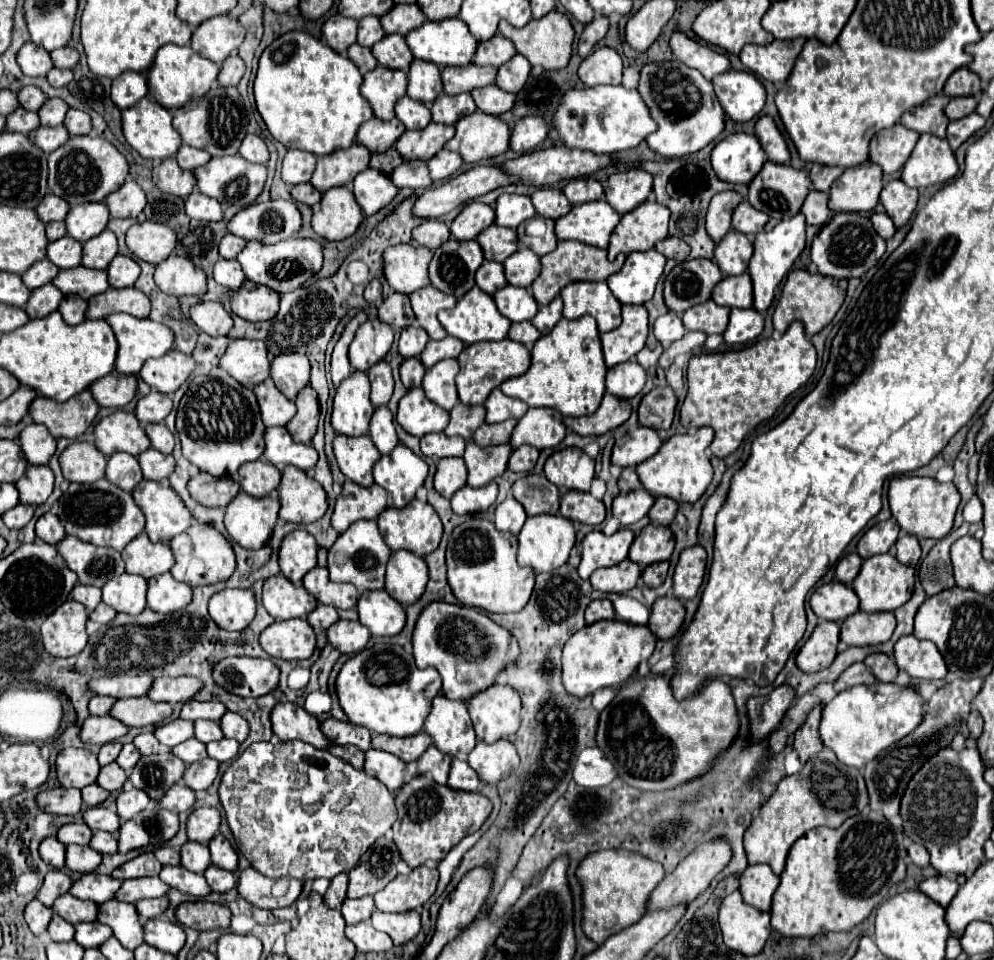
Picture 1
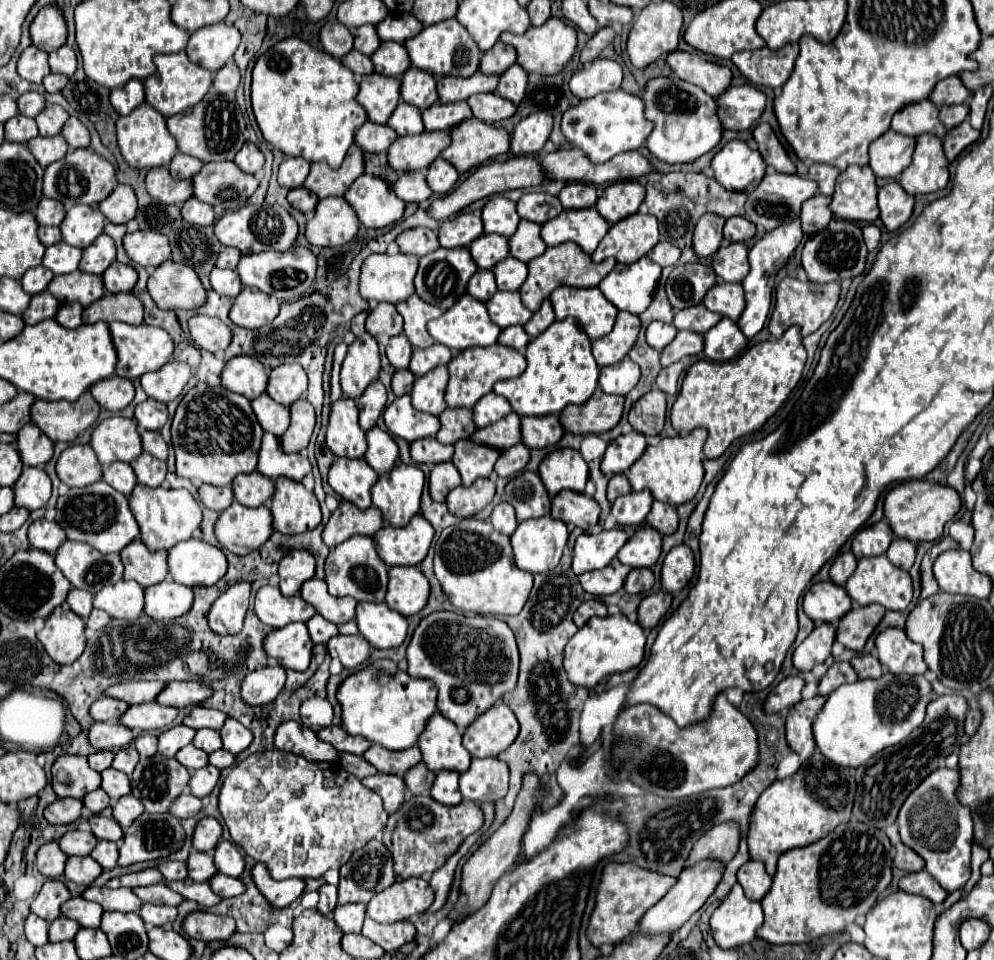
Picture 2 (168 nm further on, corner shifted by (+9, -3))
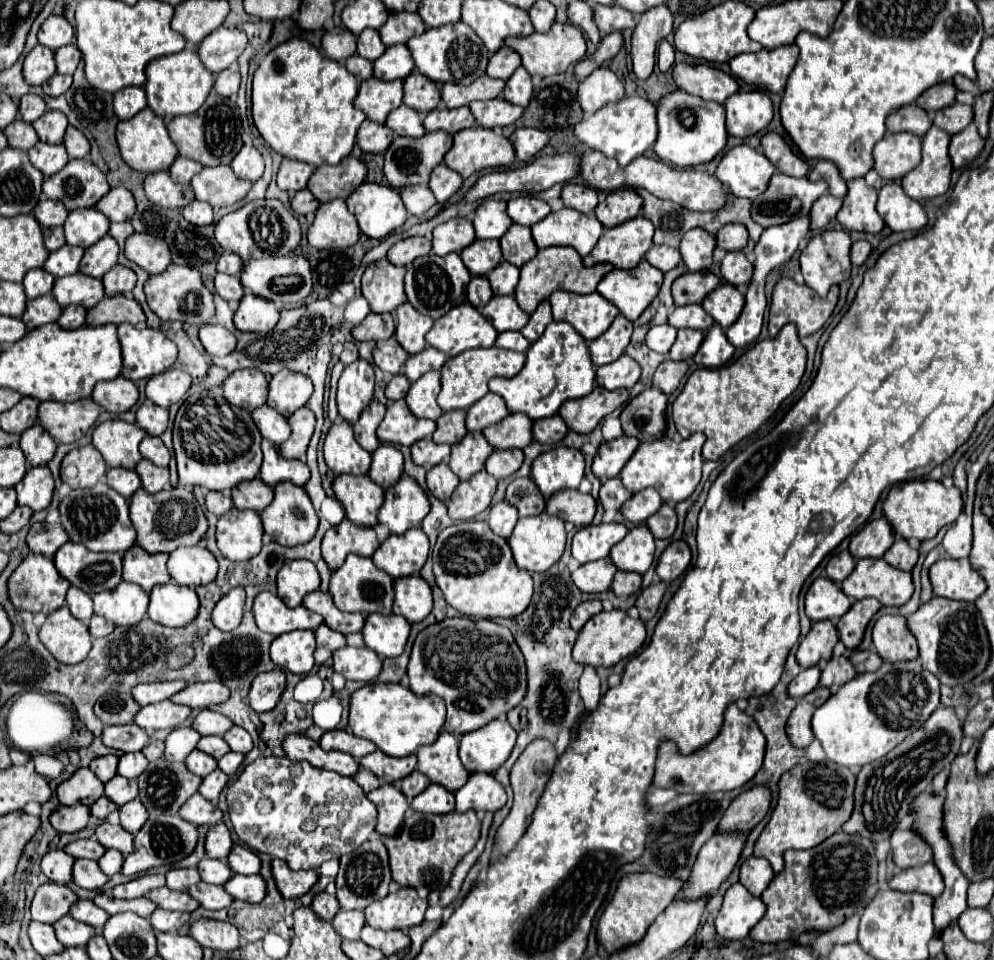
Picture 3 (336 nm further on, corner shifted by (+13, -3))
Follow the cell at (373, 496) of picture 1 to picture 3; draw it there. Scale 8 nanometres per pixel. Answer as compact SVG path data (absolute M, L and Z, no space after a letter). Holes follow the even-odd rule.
M343 519L337 527L331 527L321 543L323 559L327 565L333 569L341 567L345 557L349 553L357 553L363 557L371 557L373 551L377 549L379 541L375 537L373 527L361 527L349 523L349 519Z

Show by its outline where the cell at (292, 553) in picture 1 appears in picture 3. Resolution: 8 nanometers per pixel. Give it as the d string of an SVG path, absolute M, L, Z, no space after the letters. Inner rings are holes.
M287 561L277 573L277 595L287 607L301 605L303 597L315 589L319 589L319 573L311 561Z

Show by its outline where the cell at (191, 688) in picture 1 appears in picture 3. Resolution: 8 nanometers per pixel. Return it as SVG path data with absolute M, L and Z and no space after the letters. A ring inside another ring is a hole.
M207 681L207 683L189 683L183 691L175 693L171 697L173 703L181 703L195 709L207 709L211 705L223 703L229 699L229 689L219 681Z

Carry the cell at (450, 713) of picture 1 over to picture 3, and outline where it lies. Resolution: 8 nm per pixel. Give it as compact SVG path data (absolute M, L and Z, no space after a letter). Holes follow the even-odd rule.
M441 731L431 745L417 749L417 769L429 777L431 783L439 783L449 791L457 791L465 785L469 771L463 767L459 755L459 741L453 733Z

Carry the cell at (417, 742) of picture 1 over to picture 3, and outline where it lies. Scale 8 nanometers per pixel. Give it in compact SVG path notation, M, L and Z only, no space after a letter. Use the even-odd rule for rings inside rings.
M373 751L369 755L365 755L359 761L365 769L373 771L379 779L385 779L387 783L395 783L397 779L403 779L405 775L409 775L415 765L417 765L417 757L415 755L407 755L405 759L395 759L385 755L383 751Z

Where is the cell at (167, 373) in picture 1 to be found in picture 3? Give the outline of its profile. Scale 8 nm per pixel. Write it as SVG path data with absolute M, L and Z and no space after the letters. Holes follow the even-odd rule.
M167 369L159 375L153 375L147 381L145 395L155 405L169 407L169 405L177 403L187 393L189 387L191 387L191 375L189 373L185 373L181 369Z

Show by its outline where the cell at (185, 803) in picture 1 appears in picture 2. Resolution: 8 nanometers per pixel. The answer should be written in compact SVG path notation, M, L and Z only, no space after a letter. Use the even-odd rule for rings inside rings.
M183 791L183 793L175 799L175 803L171 805L169 811L171 811L175 817L179 817L179 819L189 819L189 817L199 815L201 809L203 809L201 799L197 799L197 797L191 795L189 791Z

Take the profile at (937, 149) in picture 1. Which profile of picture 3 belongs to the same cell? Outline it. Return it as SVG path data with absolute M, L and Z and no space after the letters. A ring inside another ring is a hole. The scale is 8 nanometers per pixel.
M931 127L921 139L923 159L903 177L903 191L911 199L931 199L945 195L951 181L951 159L947 153L951 135L939 127Z

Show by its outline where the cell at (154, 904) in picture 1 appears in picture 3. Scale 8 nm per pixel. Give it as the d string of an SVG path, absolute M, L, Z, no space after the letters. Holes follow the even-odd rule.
M155 909L149 915L149 923L155 931L177 931L183 923L187 923L189 915L179 911L167 911L167 909Z

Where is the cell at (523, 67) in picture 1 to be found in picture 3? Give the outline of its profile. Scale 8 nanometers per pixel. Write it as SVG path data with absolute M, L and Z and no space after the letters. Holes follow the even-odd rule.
M519 67L511 77L509 81L505 83L505 89L503 89L503 97L505 101L513 103L513 105L519 105L519 107L527 107L529 99L531 99L531 93L533 93L533 87L531 87L531 77L529 73Z

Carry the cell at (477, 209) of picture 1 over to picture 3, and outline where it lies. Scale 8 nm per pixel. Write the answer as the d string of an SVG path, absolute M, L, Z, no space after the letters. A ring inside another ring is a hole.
M455 217L447 223L441 223L437 229L433 229L433 253L435 255L447 255L453 251L461 251L469 243L475 241L475 229L473 223Z

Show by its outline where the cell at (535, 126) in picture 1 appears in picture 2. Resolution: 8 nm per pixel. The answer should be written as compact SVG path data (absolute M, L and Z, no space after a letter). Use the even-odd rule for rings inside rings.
M543 111L533 113L527 119L519 121L511 139L511 153L515 157L539 153L549 139L551 127L553 127L553 117Z

